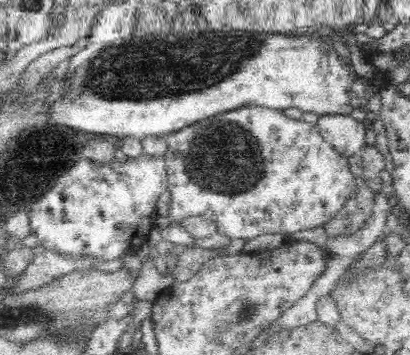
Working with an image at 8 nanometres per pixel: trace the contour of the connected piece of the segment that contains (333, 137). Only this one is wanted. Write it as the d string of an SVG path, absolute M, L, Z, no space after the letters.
M318 115L316 125L325 141L348 157L365 147L365 127L351 115Z

